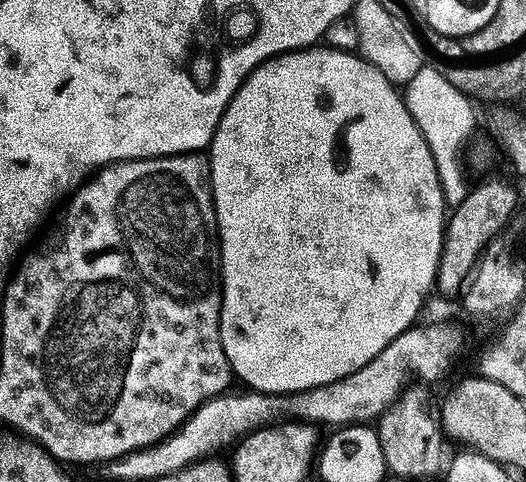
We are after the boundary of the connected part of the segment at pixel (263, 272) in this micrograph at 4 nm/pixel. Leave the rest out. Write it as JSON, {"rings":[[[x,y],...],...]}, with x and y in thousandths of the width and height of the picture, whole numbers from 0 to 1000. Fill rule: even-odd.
{"rings":[[[595,95],[595,98],[589,98],[589,100],[580,100],[580,102],[578,102],[578,106],[576,106],[576,108],[548,108],[548,110],[544,110],[544,114],[540,114],[540,116],[525,116],[525,118],[521,118],[521,120],[519,120],[519,122],[517,122],[517,124],[508,124],[508,129],[504,129],[504,133],[502,133],[502,135],[500,135],[500,137],[496,137],[496,139],[494,139],[494,141],[492,141],[492,143],[490,143],[490,145],[483,145],[483,154],[475,154],[475,162],[473,162],[473,164],[471,164],[471,166],[470,166],[470,170],[468,170],[468,172],[464,172],[464,174],[462,174],[462,176],[460,176],[460,180],[458,180],[458,183],[456,183],[456,185],[454,185],[454,187],[452,187],[452,195],[451,195],[451,197],[449,197],[449,201],[447,201],[447,203],[443,203],[443,207],[441,207],[441,210],[439,210],[439,212],[437,212],[437,220],[435,220],[435,222],[433,222],[433,226],[432,226],[432,228],[430,228],[430,237],[428,237],[428,239],[426,239],[426,243],[424,243],[424,245],[422,245],[422,253],[420,253],[420,255],[418,255],[418,259],[416,259],[416,261],[414,261],[414,270],[413,270],[413,272],[411,272],[411,282],[409,282],[409,286],[405,286],[405,288],[403,288],[403,305],[401,305],[401,309],[399,309],[399,338],[401,338],[401,344],[403,344],[403,400],[405,400],[405,402],[407,402],[407,411],[409,411],[409,413],[411,413],[411,450],[413,450],[413,452],[414,452],[414,469],[416,469],[416,471],[418,471],[418,529],[420,529],[420,533],[422,533],[422,562],[424,562],[424,566],[426,566],[426,641],[424,641],[424,643],[422,643],[422,651],[420,651],[420,654],[418,654],[418,691],[420,691],[420,693],[422,693],[422,718],[424,718],[424,720],[426,720],[426,724],[428,724],[428,726],[430,726],[430,743],[432,743],[432,745],[433,745],[433,749],[435,749],[435,751],[437,751],[437,759],[439,759],[439,761],[441,761],[441,778],[443,778],[443,782],[447,782],[447,786],[449,786],[449,788],[451,788],[451,790],[454,790],[454,795],[456,795],[456,788],[458,788],[458,793],[460,793],[460,795],[464,795],[464,797],[458,797],[458,799],[464,799],[464,801],[470,801],[470,803],[471,803],[471,805],[473,805],[473,807],[477,807],[477,811],[483,811],[483,813],[504,813],[504,817],[508,817],[508,820],[510,820],[510,822],[529,822],[529,820],[551,820],[551,817],[553,817],[553,815],[555,815],[555,813],[574,813],[574,811],[597,811],[597,809],[599,809],[599,807],[601,807],[601,805],[605,805],[605,803],[616,803],[616,801],[627,801],[627,799],[629,799],[629,797],[631,797],[631,795],[639,795],[639,793],[643,793],[643,790],[644,790],[644,788],[646,788],[646,786],[654,786],[654,784],[658,784],[658,782],[660,782],[660,780],[662,780],[662,778],[669,778],[669,776],[673,776],[673,774],[675,774],[675,772],[677,772],[677,770],[684,770],[684,768],[688,768],[688,763],[690,763],[690,761],[696,761],[696,759],[698,759],[698,755],[700,755],[700,753],[703,753],[703,751],[709,751],[709,747],[711,747],[711,743],[717,743],[717,739],[721,739],[721,737],[722,737],[722,734],[726,734],[726,730],[728,730],[728,728],[730,728],[730,726],[734,726],[734,722],[736,722],[736,720],[738,720],[738,718],[741,718],[741,714],[743,714],[743,712],[745,712],[745,710],[749,710],[749,705],[751,705],[751,703],[753,703],[753,701],[757,701],[757,699],[759,699],[759,697],[760,697],[760,695],[764,695],[764,693],[772,693],[772,689],[774,689],[774,687],[779,687],[779,683],[783,683],[783,680],[789,680],[789,678],[793,678],[793,672],[795,672],[795,666],[797,666],[797,664],[791,664],[791,662],[795,662],[795,660],[797,660],[797,656],[798,656],[798,645],[802,645],[802,643],[804,643],[804,639],[806,639],[806,629],[810,629],[810,627],[812,627],[812,622],[814,622],[814,612],[817,612],[817,610],[819,610],[819,606],[825,606],[825,600],[827,600],[827,598],[829,598],[829,579],[831,579],[831,577],[833,577],[833,560],[835,560],[835,558],[837,558],[837,546],[838,546],[838,544],[840,544],[840,527],[842,527],[842,525],[844,525],[844,490],[846,490],[846,483],[848,483],[848,475],[850,475],[850,471],[852,471],[852,461],[854,461],[854,454],[856,454],[856,434],[854,434],[854,427],[852,427],[852,421],[850,421],[850,419],[848,419],[848,411],[846,411],[846,409],[844,409],[844,396],[842,396],[842,394],[840,394],[840,378],[838,378],[838,376],[837,376],[837,371],[835,371],[835,369],[833,369],[833,344],[831,344],[831,342],[829,342],[829,338],[827,338],[827,336],[825,336],[825,320],[817,320],[817,303],[816,303],[816,301],[814,301],[814,297],[812,297],[812,295],[810,295],[810,286],[808,286],[808,284],[806,284],[806,280],[804,280],[804,278],[802,278],[802,270],[795,270],[795,261],[793,261],[793,259],[791,259],[791,255],[789,255],[789,253],[787,253],[787,245],[785,245],[785,243],[783,243],[783,239],[781,239],[781,237],[779,237],[779,228],[778,228],[778,226],[776,226],[776,222],[774,222],[774,220],[772,220],[772,212],[770,212],[770,210],[768,210],[768,201],[766,201],[766,197],[762,197],[762,193],[760,193],[760,191],[759,191],[759,189],[757,189],[757,183],[755,183],[755,176],[751,176],[751,174],[745,174],[745,172],[741,172],[741,168],[738,168],[738,164],[734,164],[734,160],[730,160],[730,156],[728,156],[728,154],[726,154],[726,151],[724,151],[724,149],[721,149],[721,147],[719,147],[719,143],[717,143],[717,141],[713,141],[713,139],[711,139],[711,137],[703,137],[703,135],[702,135],[702,133],[700,133],[700,129],[698,129],[698,124],[694,124],[694,122],[690,122],[690,120],[686,120],[686,118],[684,118],[684,116],[683,116],[683,114],[677,114],[677,112],[671,112],[671,110],[667,110],[667,108],[644,108],[644,106],[643,106],[643,104],[635,104],[635,102],[633,102],[633,100],[627,100],[627,98],[622,98],[622,95]]]}

